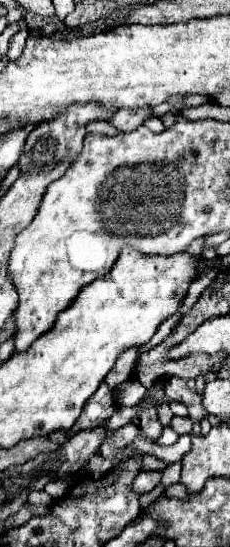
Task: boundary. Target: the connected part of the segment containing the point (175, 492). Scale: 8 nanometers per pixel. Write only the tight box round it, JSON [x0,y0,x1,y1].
[166,483,190,501]

